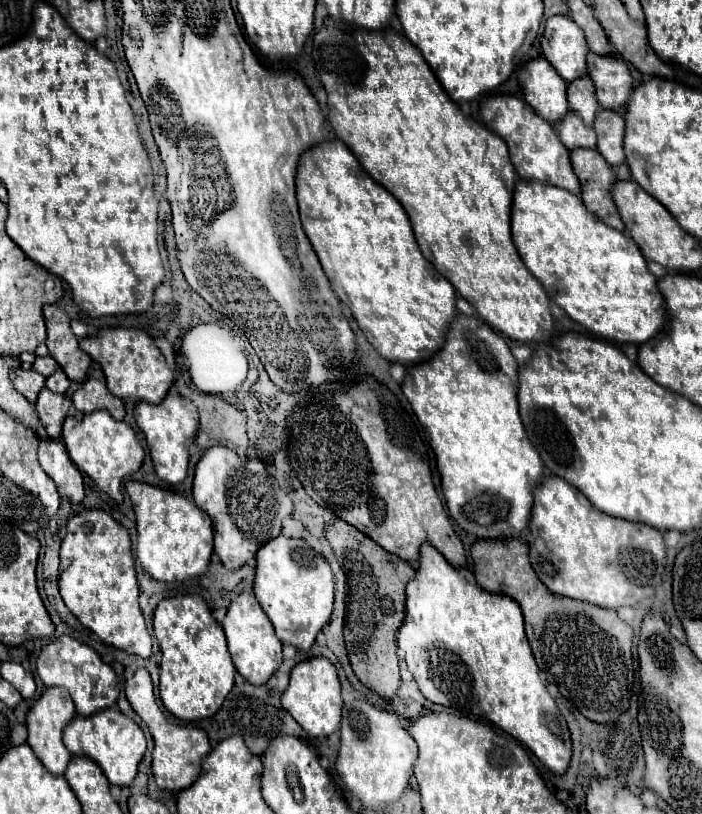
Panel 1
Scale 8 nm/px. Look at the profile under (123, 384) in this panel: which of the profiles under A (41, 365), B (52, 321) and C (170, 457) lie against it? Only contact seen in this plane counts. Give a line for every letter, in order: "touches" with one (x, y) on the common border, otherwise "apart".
A: apart
B: touches (84, 350)
C: touches (150, 402)

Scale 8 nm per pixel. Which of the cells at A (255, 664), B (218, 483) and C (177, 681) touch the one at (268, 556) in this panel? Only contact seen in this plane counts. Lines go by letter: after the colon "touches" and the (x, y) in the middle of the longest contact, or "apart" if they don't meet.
A: touches (267, 616)
B: touches (265, 543)
C: apart

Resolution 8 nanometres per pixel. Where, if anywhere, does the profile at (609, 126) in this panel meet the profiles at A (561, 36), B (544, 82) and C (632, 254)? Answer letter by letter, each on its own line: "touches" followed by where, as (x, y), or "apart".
A: apart
B: apart
C: apart

